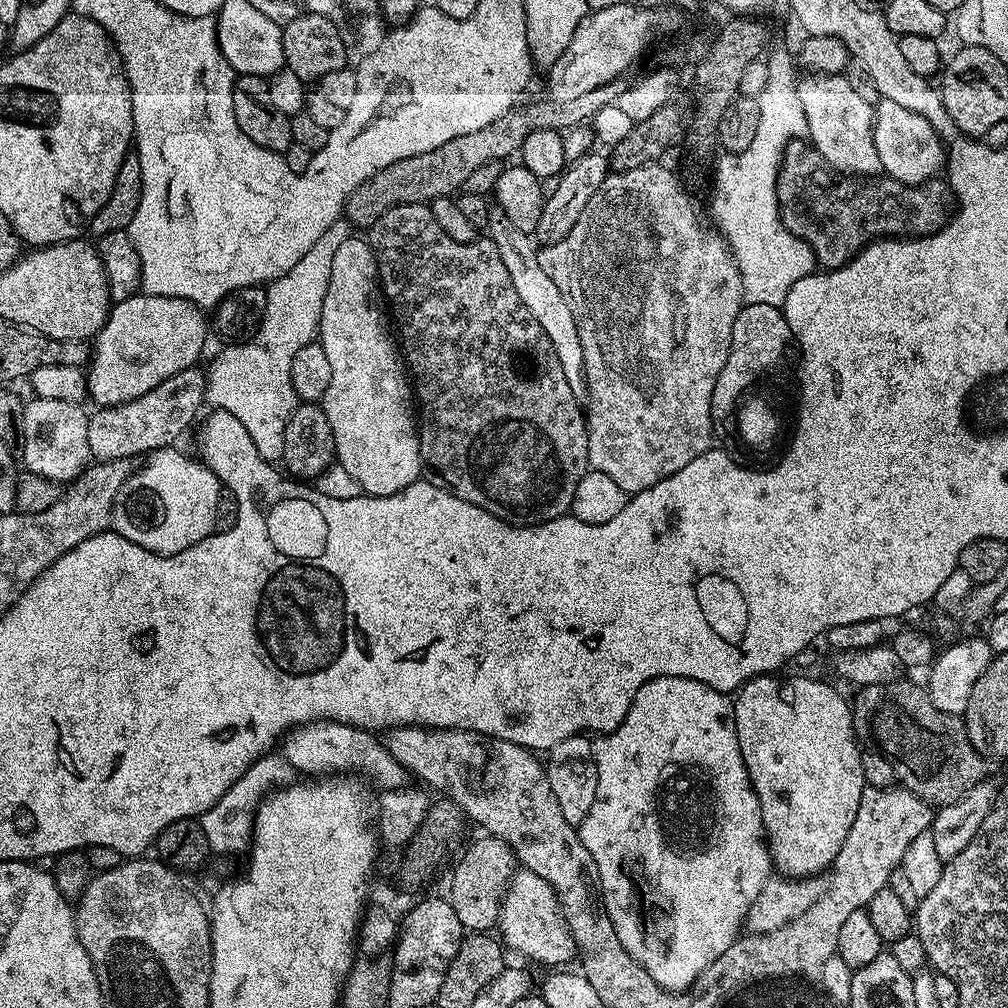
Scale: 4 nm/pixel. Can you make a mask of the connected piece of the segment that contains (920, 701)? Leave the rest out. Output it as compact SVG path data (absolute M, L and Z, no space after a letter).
M901 678L883 684L859 689L855 693L856 700L851 701L852 725L856 727L856 735L865 745L871 746L875 751L881 752L894 766L897 781L906 790L910 790L927 804L939 806L958 802L966 790L974 790L989 775L985 757L979 756L966 734L966 726L960 716L946 714L937 701L928 697L923 687L911 684L908 678Z

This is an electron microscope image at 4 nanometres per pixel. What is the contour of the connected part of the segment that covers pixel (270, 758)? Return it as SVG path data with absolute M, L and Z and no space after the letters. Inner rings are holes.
M269 754L260 756L210 810L199 817L202 830L206 834L207 844L211 853L234 854L244 853L249 849L252 841L252 826L256 818L256 809L260 807L265 796L269 795L277 786L287 786L293 783L294 769L279 755Z

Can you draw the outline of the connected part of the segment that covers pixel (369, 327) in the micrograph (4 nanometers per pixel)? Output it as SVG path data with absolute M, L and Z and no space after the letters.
M356 239L342 242L342 246L338 246L338 251L334 253L334 262L330 266L330 286L326 286L326 302L322 302L318 342L326 350L326 358L330 361L330 386L322 405L334 434L335 459L358 482L364 494L389 496L398 494L398 490L421 479L418 416L414 411L414 388L382 307L382 289L376 275L372 247L367 239Z

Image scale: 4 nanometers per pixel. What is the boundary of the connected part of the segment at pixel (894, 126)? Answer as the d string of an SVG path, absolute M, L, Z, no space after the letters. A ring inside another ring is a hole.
M883 98L876 101L872 113L872 137L874 150L878 150L878 162L883 175L903 184L927 185L927 180L946 164L946 144L941 133L922 114L898 106Z

